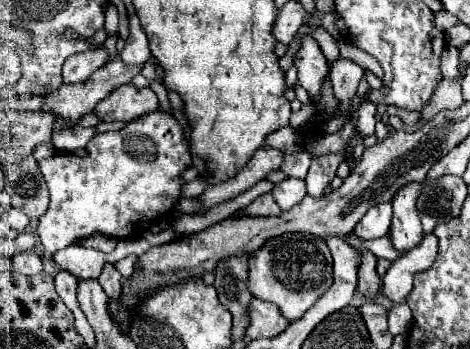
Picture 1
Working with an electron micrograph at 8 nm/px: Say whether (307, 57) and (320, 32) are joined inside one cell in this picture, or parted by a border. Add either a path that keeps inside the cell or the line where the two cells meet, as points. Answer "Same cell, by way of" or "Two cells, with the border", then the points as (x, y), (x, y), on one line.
Two cells, with the border (312, 37), (316, 40), (325, 58), (331, 64)

